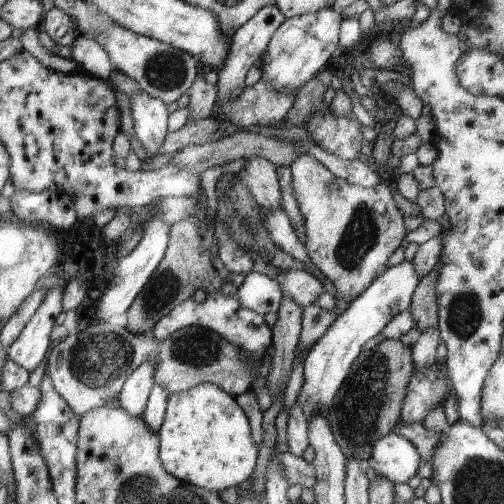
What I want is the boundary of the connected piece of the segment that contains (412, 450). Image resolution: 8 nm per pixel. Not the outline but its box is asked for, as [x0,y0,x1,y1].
[368,432,423,484]

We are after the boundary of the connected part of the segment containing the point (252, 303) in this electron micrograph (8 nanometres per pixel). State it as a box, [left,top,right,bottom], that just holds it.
[233,271,283,316]

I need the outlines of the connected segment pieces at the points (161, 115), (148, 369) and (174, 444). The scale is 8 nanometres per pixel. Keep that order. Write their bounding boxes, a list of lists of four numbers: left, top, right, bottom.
[[131,90,168,157],[118,361,155,419],[157,384,259,492]]

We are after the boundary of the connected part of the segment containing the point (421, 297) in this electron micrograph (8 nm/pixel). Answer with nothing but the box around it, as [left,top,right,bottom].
[408,264,439,332]

